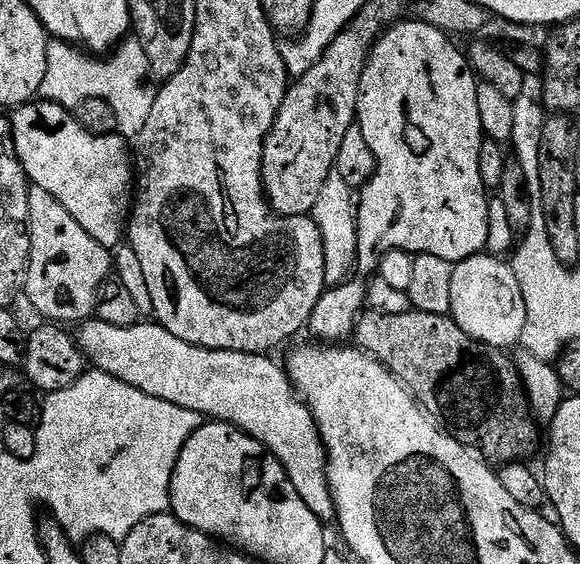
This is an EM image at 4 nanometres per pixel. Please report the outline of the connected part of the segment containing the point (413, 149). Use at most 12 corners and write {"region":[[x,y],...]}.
{"region":[[421,20],[379,37],[356,125],[357,269],[490,240],[479,79]]}

